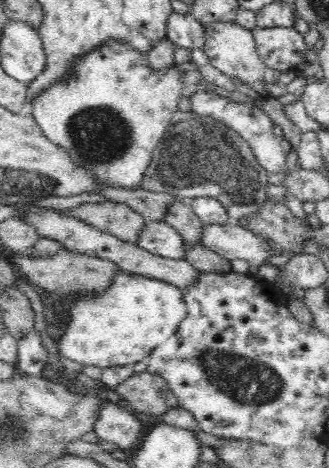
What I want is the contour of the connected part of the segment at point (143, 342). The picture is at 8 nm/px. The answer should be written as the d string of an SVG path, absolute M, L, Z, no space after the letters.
M122 271L114 275L114 281L106 287L106 291L80 293L78 297L64 295L62 299L52 303L52 309L58 323L50 335L52 335L52 341L56 343L58 355L70 361L78 361L82 367L94 365L100 369L118 367L118 365L136 365L144 357L152 355L156 345L176 337L182 321L188 317L186 303L182 301L182 291L176 285L168 285L166 281L156 281L136 273L126 275Z

